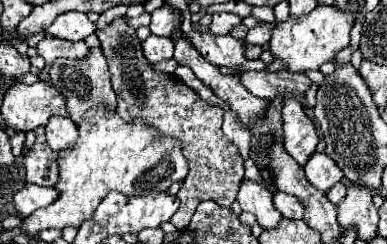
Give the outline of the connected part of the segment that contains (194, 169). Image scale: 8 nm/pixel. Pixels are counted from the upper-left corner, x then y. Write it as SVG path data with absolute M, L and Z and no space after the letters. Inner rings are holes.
M117 16L111 24L97 30L97 36L101 40L101 48L111 72L111 84L117 94L117 114L125 118L125 122L141 118L147 126L159 130L157 134L179 140L181 150L189 162L189 174L181 182L181 188L177 192L181 206L171 222L177 228L189 226L197 204L203 200L213 200L229 208L235 202L239 186L243 182L243 158L239 154L239 148L221 130L223 108L209 106L175 76L157 72L145 58L141 40L137 38L135 28L127 24L127 16Z

